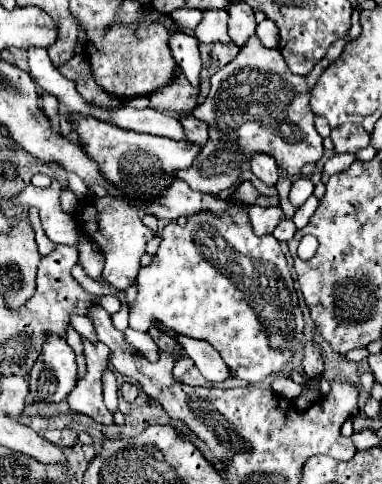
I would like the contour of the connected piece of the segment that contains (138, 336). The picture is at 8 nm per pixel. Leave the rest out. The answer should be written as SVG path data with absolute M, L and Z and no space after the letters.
M128 327L124 331L124 339L126 339L128 345L132 345L140 353L144 353L144 357L148 361L156 361L158 359L158 345L152 341L152 337L148 333L140 333L140 331L134 331L132 327Z

